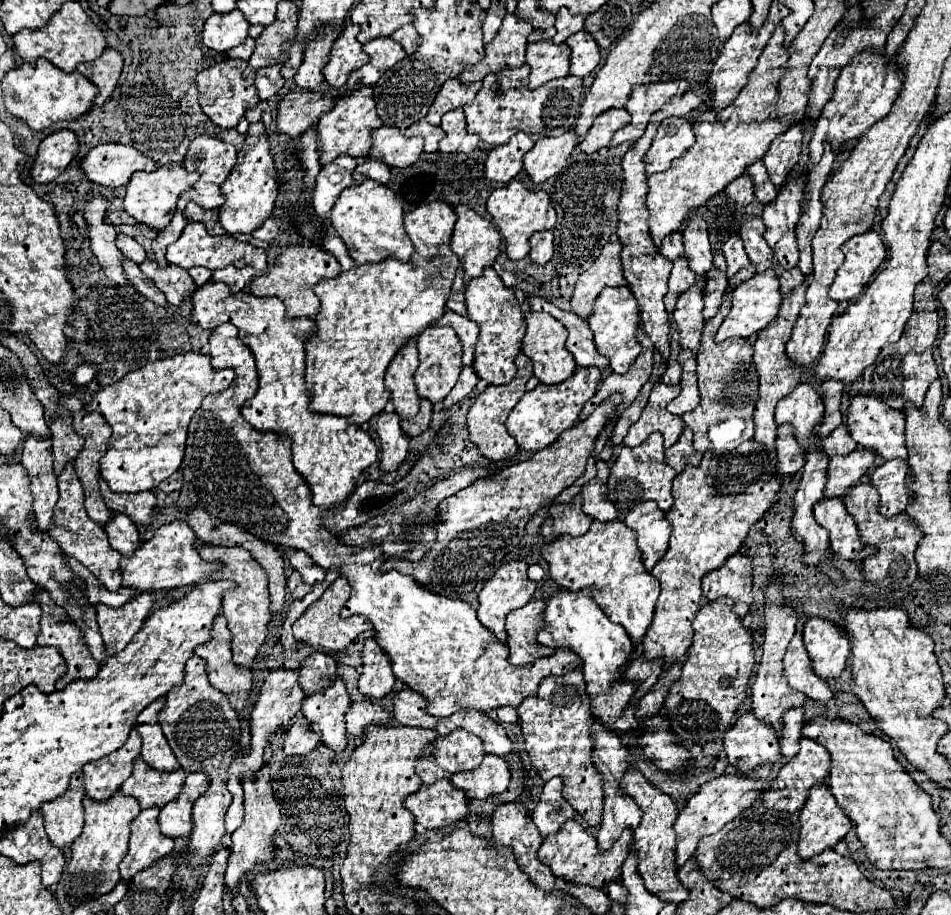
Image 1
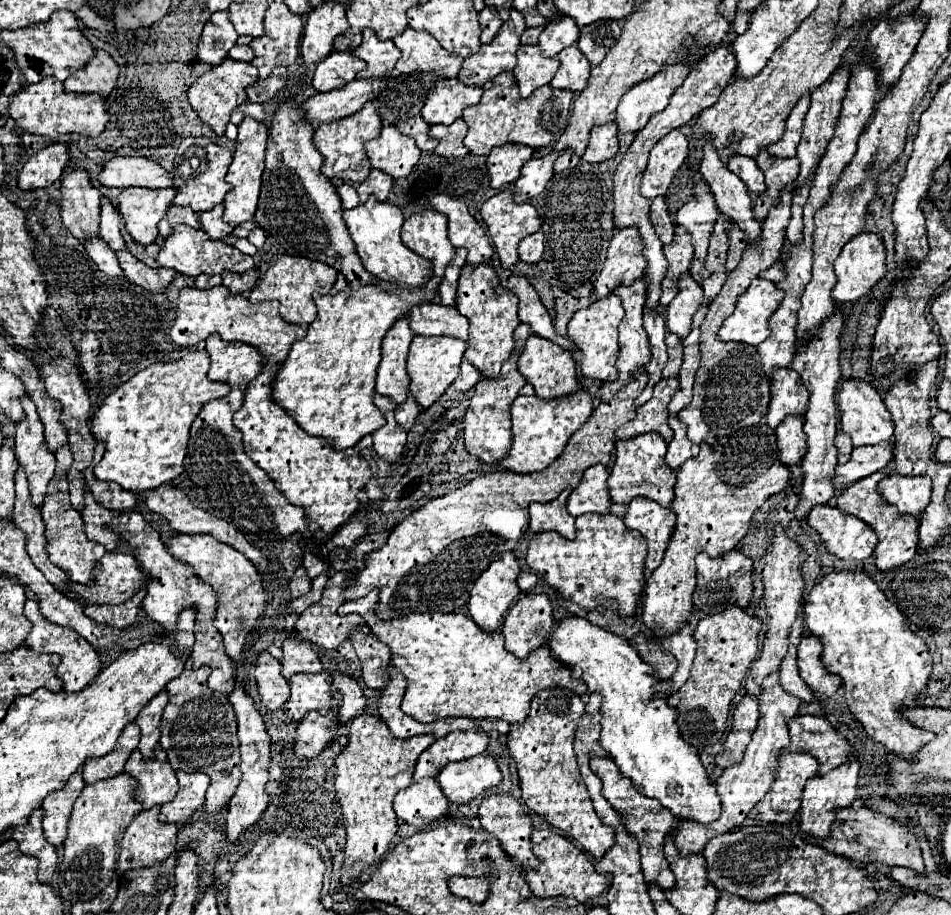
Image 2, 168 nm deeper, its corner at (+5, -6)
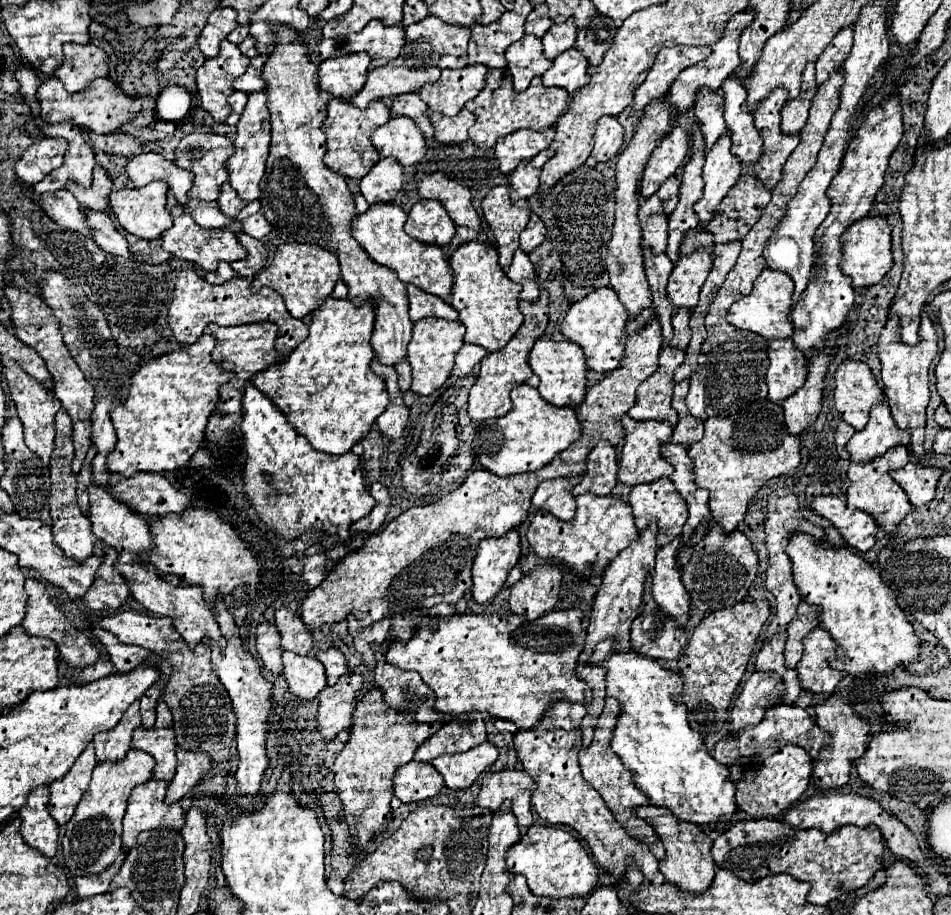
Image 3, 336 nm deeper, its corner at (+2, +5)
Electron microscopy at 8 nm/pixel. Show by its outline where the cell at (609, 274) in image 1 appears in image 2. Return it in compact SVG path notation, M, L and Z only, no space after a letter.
M637 227L617 231L609 243L607 261L591 299L601 299L617 285L629 285L635 279L641 279L641 271L645 271L645 257L641 255L641 235L637 235Z

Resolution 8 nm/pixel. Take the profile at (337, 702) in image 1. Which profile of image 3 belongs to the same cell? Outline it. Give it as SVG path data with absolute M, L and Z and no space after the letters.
M284 652L282 660L284 678L296 698L314 700L326 688L324 666L314 656L298 656L292 652Z

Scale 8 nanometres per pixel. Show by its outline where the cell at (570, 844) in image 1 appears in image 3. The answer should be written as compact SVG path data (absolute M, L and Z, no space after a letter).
M532 824L526 836L516 842L506 854L506 870L512 874L524 874L528 886L538 896L588 896L598 882L598 866L588 856L580 840L576 840L570 832L556 826Z

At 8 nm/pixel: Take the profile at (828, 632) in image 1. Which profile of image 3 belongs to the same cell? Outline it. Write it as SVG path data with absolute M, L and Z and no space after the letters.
M820 626L808 632L802 644L804 644L804 656L796 666L802 688L832 694L840 684L840 680L844 678L844 672L830 668L830 662L836 660L834 652L836 644L832 644L832 638Z

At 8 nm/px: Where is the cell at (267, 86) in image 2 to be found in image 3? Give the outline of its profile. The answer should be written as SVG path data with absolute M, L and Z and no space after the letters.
M264 56L252 58L250 68L234 82L236 90L248 92L248 94L250 92L262 92L262 90L266 90L266 80L262 78L262 60L264 60Z

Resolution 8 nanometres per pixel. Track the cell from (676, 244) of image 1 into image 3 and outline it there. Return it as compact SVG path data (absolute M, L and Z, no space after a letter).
M676 176L668 178L656 192L656 196L662 200L662 210L664 214L672 214L672 210L676 208L676 202L678 202L678 192L680 190L680 182Z

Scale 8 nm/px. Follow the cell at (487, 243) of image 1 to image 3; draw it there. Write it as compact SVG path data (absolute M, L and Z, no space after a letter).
M434 172L418 182L418 192L422 198L438 198L456 226L466 226L476 232L482 232L482 220L472 208L470 190L466 186L460 186L444 174Z

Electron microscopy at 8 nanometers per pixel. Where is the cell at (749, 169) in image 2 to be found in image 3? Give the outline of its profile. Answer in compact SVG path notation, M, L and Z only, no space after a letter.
M728 76L722 84L724 92L724 120L732 138L732 154L744 164L754 166L762 154L762 140L754 128L752 114L746 108L746 92Z

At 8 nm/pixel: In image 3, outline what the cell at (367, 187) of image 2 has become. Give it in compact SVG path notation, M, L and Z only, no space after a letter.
M382 158L360 180L360 192L368 204L390 202L402 188L402 168L392 158Z

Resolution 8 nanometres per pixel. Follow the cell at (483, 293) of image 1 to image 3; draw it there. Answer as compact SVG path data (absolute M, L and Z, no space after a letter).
M486 242L462 244L450 258L454 270L452 286L452 306L460 312L460 322L466 326L464 342L486 348L488 352L498 352L508 344L508 340L522 326L522 312L518 310L520 284L512 282L498 264L498 252Z

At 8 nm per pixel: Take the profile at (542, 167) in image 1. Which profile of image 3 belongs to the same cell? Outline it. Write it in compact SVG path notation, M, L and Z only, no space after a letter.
M542 150L538 156L534 156L530 162L520 162L518 168L508 176L510 188L516 194L516 198L530 198L540 188L540 170L546 160L552 158L552 150Z

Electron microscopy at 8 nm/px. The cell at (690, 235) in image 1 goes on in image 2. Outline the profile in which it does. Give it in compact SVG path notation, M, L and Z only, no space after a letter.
M699 179L695 183L693 199L677 211L677 223L685 227L693 237L695 259L705 261L709 237L713 233L713 225L719 215L721 211L713 203L713 193L709 191L709 185L703 179Z

